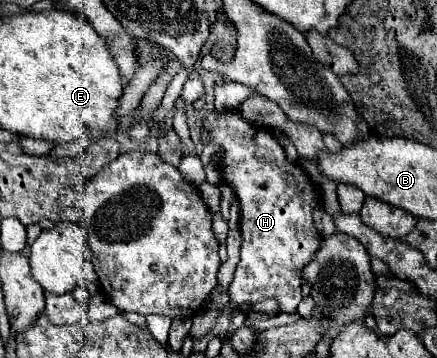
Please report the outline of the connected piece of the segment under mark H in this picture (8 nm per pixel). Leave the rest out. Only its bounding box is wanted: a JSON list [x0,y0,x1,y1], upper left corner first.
[202,109,320,313]

